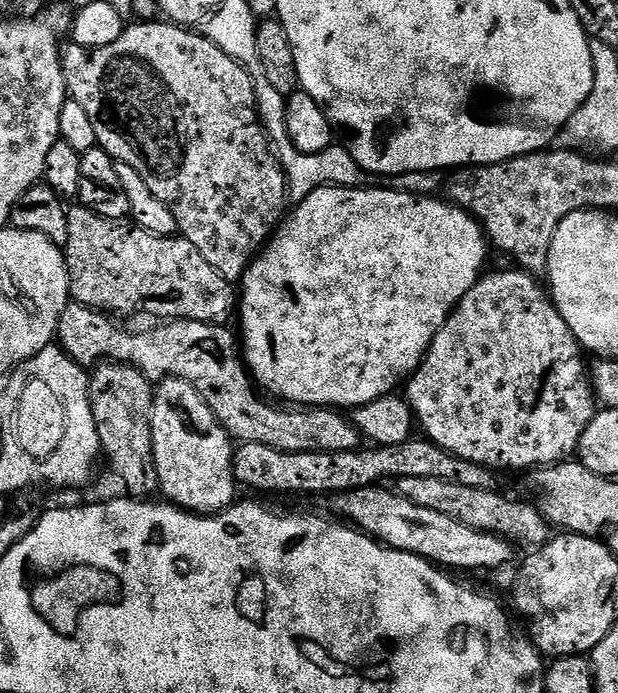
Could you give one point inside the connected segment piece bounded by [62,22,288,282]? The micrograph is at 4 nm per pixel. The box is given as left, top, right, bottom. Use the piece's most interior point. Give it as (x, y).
(162, 98)

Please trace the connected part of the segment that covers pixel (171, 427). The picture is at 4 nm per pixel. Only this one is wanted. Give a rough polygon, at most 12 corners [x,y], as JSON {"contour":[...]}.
{"contour":[[185,380],[152,393],[159,495],[198,516],[237,503],[234,441]]}

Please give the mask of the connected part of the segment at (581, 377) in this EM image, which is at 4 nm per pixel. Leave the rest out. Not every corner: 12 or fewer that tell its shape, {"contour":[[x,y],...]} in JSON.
{"contour":[[481,275],[407,381],[425,437],[559,464],[598,411],[535,275]]}

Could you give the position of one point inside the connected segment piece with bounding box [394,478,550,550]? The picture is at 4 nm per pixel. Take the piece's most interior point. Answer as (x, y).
(487, 510)

